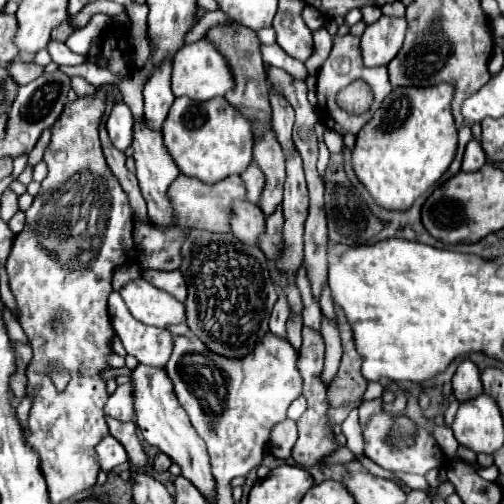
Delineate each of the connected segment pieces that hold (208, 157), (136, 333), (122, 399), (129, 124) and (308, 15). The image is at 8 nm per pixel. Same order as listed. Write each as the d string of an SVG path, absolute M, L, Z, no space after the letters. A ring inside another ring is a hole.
M178 97L170 107L162 135L180 173L206 183L216 183L230 175L242 175L252 163L254 139L250 123L246 123L246 119L242 119L242 115L238 115L224 97L210 99L206 103Z
M112 291L112 295L108 297L108 311L114 331L122 339L128 355L136 357L144 365L166 365L172 351L172 335L166 329L150 327L134 319L128 307L122 303L118 291Z
M130 383L116 387L116 391L108 397L104 405L104 415L110 415L118 421L134 421L134 403L130 397Z
M118 103L118 107L112 107L112 113L106 121L106 129L112 145L118 151L126 151L132 145L132 135L134 135L132 127L134 127L134 119L128 105Z
M304 7L304 23L308 25L310 31L318 31L324 25L324 15L318 9Z

